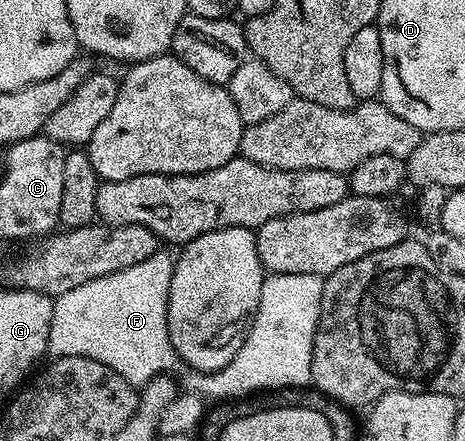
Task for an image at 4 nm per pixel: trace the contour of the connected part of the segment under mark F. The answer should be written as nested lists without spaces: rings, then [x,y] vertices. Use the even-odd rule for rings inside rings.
[[[166,250],[105,278],[93,278],[69,294],[53,300],[53,318],[49,326],[48,349],[56,357],[93,358],[109,370],[117,370],[125,382],[148,384],[155,376],[170,373],[177,364],[175,348],[169,338],[167,303],[175,260]]]

